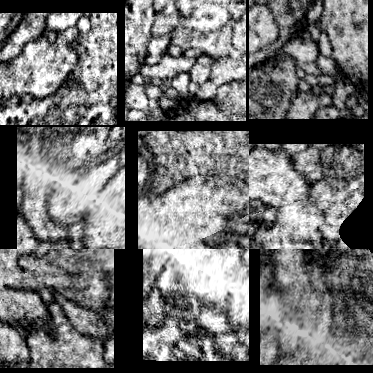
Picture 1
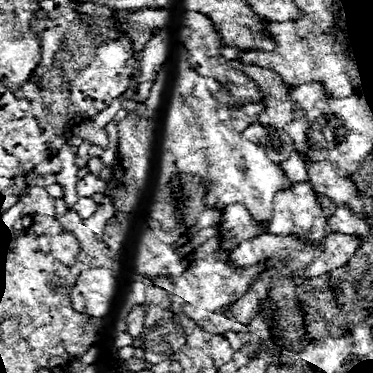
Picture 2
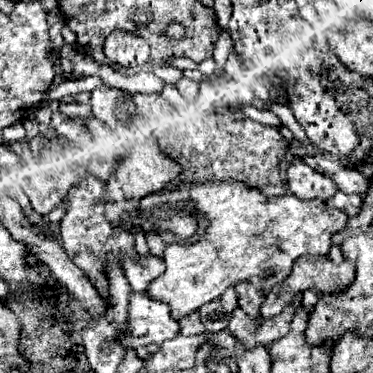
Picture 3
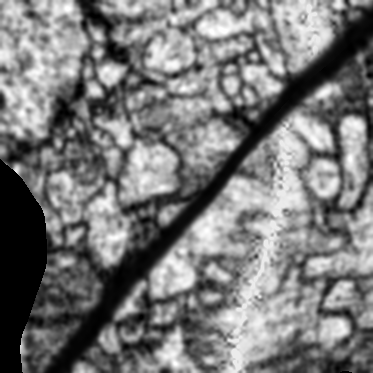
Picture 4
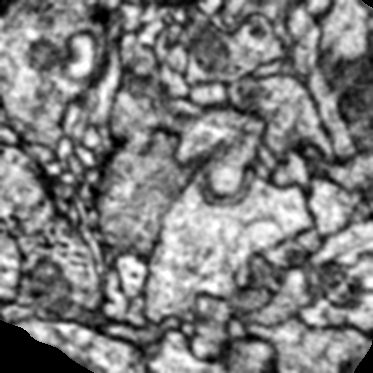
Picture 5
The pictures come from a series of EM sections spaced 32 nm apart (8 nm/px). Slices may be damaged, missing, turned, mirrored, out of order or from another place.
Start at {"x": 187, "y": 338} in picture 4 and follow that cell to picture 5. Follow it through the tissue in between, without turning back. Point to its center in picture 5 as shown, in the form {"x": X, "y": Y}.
{"x": 350, "y": 296}

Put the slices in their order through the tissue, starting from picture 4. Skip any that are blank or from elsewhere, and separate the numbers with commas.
4, 1, 2, 3, 5

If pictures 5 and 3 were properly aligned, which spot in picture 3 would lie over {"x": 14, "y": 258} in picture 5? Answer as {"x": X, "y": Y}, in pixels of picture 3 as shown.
{"x": 354, "y": 67}

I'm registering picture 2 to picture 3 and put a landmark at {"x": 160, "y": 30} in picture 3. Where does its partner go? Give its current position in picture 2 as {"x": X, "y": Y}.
{"x": 67, "y": 262}

